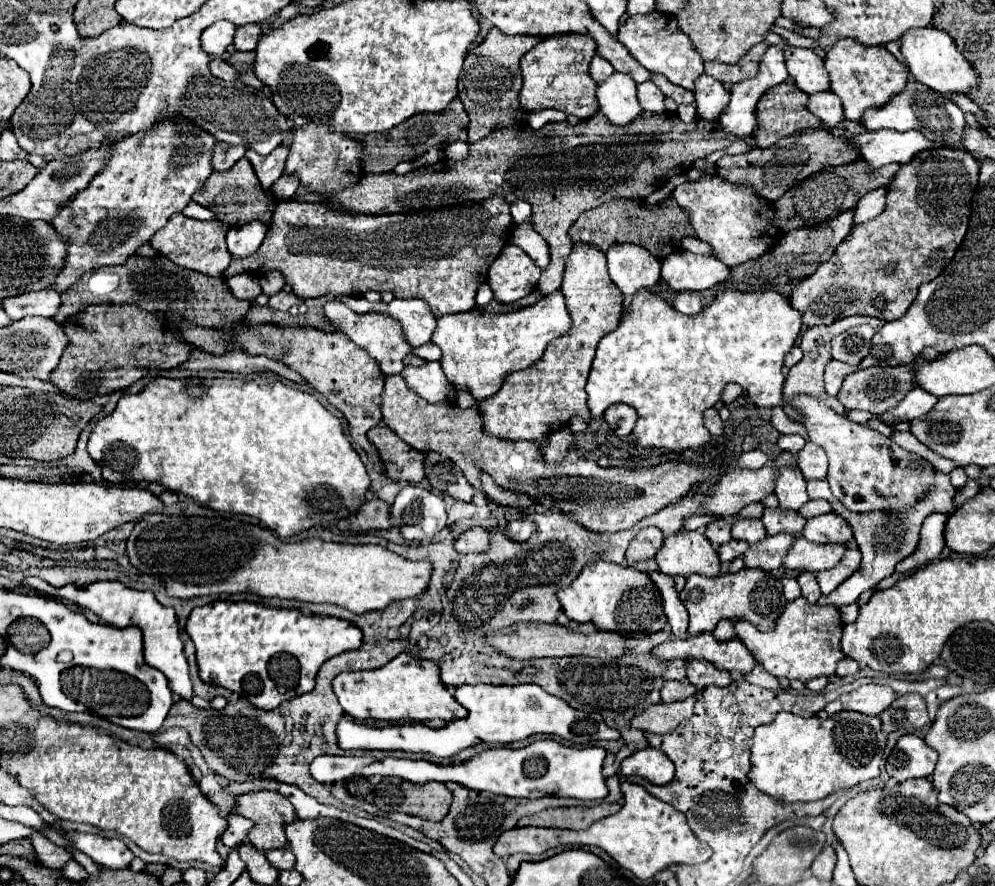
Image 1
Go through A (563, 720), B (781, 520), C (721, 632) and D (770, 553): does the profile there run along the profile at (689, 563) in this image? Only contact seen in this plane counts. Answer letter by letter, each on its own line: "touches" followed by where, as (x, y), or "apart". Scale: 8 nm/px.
A: apart
B: apart
C: apart
D: apart

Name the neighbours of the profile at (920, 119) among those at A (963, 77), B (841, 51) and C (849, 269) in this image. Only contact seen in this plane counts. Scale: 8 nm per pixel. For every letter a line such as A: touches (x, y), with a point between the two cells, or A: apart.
A: touches (930, 88)
B: touches (886, 102)
C: touches (950, 147)

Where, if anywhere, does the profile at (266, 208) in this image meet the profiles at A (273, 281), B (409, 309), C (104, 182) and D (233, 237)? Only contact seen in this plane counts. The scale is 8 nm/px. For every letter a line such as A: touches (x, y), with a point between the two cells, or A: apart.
A: apart
B: apart
C: touches (201, 187)
D: touches (251, 221)

